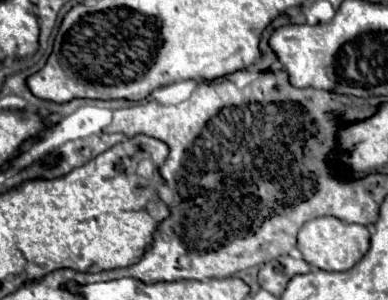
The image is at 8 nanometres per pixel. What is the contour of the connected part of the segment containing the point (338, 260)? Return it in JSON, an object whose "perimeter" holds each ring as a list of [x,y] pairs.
{"perimeter":[[[319,217],[319,219],[307,221],[299,229],[297,249],[303,253],[303,259],[311,267],[317,267],[317,269],[323,269],[323,271],[347,271],[363,257],[367,237],[369,237],[369,231],[367,231],[365,225],[345,223],[337,217]]]}

